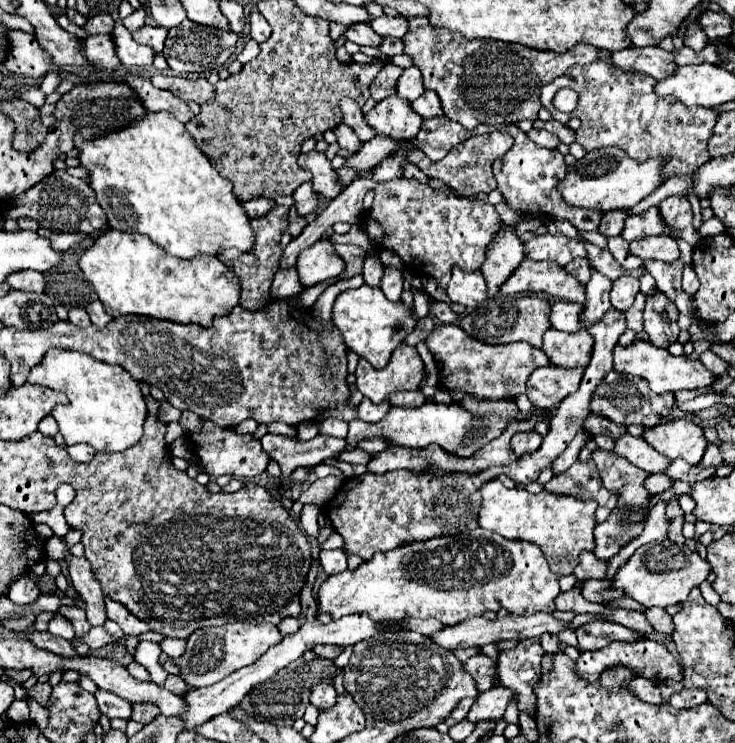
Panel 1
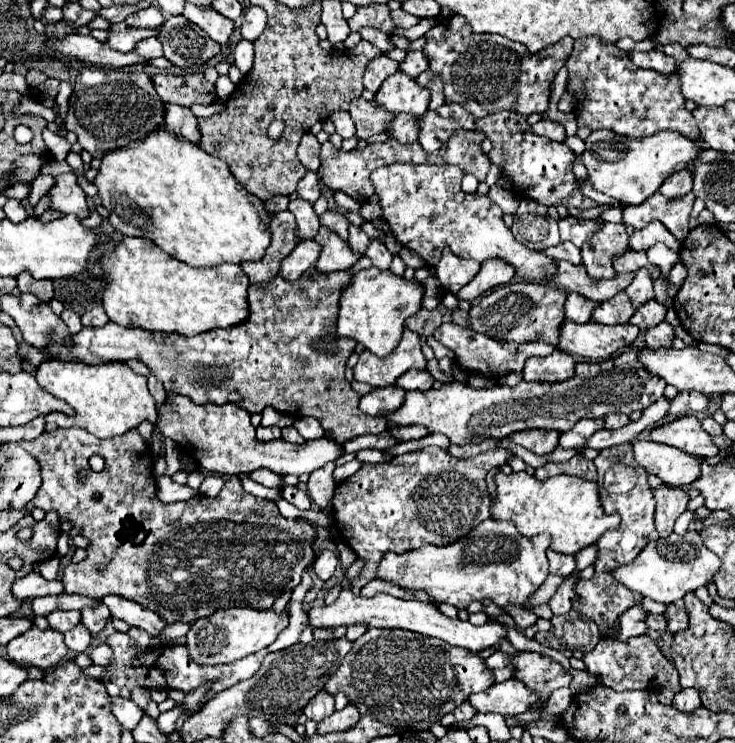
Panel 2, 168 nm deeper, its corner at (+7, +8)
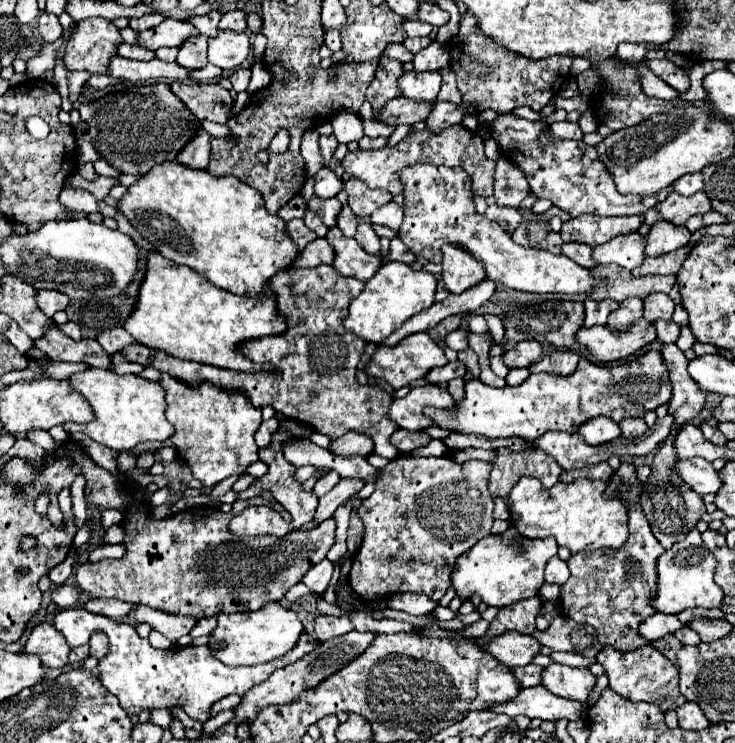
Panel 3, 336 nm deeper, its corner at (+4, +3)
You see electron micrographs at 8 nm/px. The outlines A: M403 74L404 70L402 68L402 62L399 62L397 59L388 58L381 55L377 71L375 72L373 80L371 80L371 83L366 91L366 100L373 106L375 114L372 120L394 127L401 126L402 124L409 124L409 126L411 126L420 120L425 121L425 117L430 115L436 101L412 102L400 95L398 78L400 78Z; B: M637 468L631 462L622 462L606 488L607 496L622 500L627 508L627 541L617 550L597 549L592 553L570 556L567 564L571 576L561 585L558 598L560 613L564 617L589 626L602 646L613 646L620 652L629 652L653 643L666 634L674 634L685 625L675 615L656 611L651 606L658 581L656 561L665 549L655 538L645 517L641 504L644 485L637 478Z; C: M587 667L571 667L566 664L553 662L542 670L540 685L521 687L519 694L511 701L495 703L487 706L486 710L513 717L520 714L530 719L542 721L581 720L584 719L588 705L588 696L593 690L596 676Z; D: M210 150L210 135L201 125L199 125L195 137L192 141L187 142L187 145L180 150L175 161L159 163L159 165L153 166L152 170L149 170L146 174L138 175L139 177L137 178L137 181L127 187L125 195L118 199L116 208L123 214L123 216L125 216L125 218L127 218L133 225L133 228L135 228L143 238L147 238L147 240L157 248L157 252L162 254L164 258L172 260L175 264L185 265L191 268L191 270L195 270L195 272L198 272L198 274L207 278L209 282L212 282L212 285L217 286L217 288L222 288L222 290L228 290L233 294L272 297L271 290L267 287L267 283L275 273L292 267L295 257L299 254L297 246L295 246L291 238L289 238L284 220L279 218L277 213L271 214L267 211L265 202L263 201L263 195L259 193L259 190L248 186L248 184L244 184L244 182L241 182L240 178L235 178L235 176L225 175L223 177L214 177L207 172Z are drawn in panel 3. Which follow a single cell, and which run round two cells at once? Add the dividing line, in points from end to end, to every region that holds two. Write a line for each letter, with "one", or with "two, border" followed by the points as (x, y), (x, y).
A: two, border (399, 95), (389, 99), (375, 115)
B: two, border (656, 613), (648, 616), (637, 627), (638, 635), (649, 643)
C: two, border (539, 685), (566, 699), (585, 703)
D: two, border (176, 158), (192, 168), (206, 169)

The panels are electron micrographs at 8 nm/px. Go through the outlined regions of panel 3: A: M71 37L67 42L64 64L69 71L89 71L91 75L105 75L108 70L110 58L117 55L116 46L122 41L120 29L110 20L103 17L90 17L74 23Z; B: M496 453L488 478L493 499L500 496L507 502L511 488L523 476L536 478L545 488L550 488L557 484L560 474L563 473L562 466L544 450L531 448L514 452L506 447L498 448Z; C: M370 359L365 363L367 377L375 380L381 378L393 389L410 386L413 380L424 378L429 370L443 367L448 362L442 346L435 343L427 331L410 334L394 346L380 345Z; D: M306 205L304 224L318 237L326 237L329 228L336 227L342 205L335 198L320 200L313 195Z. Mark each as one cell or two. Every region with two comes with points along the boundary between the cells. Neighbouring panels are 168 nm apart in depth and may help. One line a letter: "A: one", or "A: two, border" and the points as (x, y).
A: one
B: one
C: one
D: two, border (306, 209), (310, 209), (328, 228)

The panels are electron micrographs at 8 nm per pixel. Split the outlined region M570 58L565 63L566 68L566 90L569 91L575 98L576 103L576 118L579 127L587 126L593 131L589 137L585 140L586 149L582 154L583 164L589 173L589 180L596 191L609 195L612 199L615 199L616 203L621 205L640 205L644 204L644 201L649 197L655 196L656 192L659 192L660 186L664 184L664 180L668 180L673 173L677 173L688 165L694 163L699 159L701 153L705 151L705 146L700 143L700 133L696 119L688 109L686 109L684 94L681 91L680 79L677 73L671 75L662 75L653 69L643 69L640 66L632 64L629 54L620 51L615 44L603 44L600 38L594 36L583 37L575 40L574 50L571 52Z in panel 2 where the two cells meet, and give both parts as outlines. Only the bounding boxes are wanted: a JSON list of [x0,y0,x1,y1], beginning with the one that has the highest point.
[[565,36,700,141],[582,129,705,206]]

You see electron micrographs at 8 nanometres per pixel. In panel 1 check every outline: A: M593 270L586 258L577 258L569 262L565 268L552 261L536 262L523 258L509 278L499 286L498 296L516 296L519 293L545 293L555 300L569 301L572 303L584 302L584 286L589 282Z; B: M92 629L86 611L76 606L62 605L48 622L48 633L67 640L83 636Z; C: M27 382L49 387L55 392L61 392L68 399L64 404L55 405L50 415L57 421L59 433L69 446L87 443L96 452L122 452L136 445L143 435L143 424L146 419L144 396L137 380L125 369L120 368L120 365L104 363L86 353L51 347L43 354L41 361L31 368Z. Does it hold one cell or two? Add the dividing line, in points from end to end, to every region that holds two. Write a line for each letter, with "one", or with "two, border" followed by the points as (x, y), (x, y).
A: two, border (564, 268), (569, 275), (583, 286)
B: two, border (57, 612), (62, 614), (72, 624), (75, 636)
C: one

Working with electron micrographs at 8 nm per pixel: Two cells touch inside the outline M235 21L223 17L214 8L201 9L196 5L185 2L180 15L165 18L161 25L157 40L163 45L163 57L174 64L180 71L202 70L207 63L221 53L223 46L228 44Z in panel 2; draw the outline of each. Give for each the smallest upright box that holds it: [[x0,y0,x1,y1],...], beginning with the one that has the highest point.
[[181,2,235,45],[157,14,223,71]]

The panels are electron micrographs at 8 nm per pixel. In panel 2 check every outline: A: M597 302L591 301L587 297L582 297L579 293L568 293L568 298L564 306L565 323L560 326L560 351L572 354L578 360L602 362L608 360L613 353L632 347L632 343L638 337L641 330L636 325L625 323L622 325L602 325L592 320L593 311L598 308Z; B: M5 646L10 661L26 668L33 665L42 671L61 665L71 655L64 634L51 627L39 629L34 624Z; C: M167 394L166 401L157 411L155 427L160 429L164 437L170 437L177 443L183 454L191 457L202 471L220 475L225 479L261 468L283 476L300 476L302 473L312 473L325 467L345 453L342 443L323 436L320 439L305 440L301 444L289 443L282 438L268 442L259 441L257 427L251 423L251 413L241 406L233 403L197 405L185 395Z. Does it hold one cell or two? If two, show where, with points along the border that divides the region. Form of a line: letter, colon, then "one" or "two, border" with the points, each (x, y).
A: two, border (565, 320), (571, 320), (576, 323), (587, 323), (592, 320)
B: one
C: one

